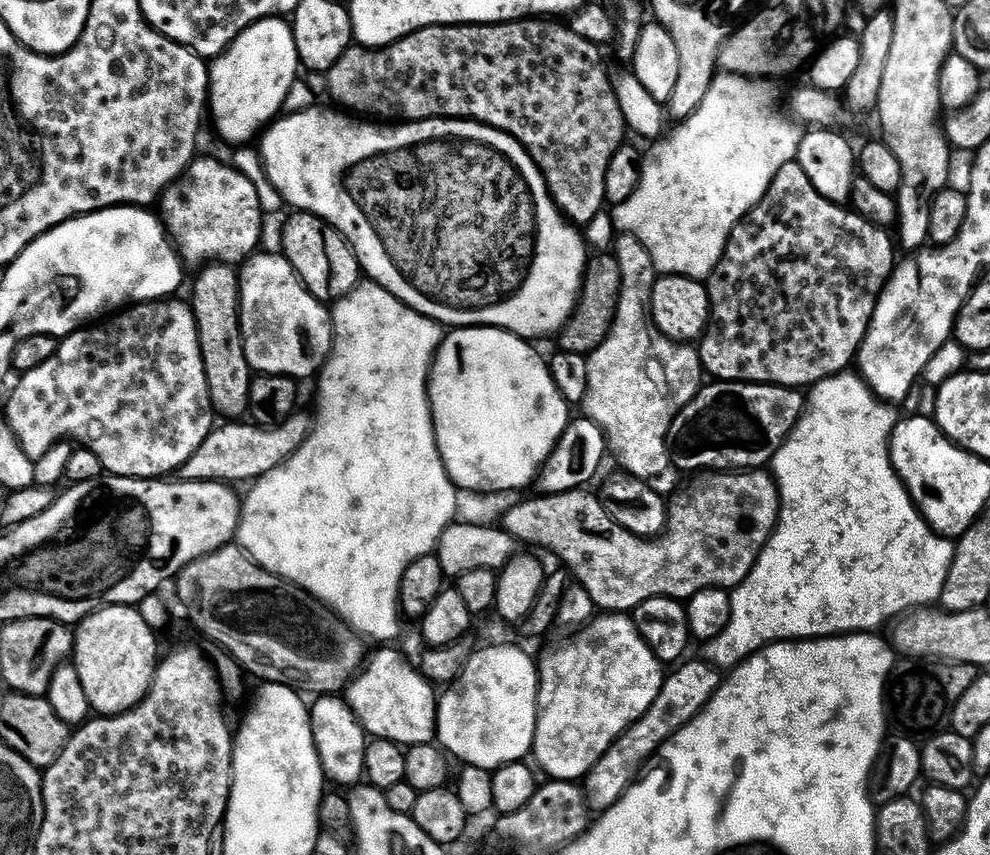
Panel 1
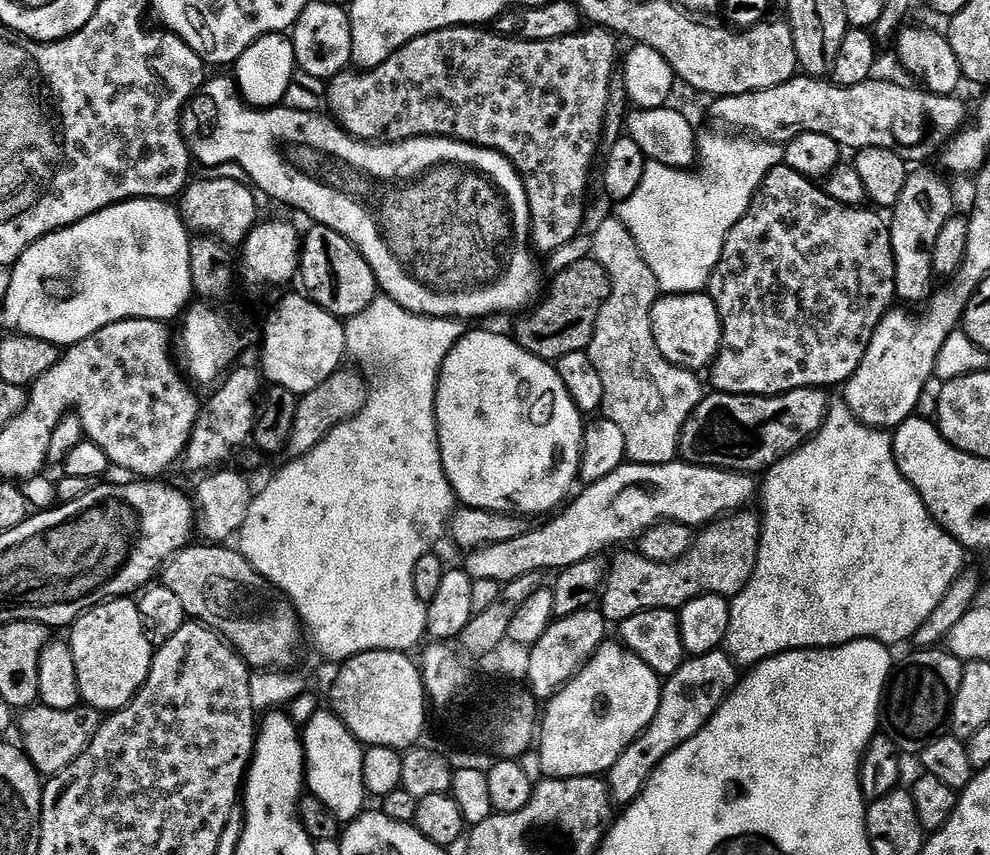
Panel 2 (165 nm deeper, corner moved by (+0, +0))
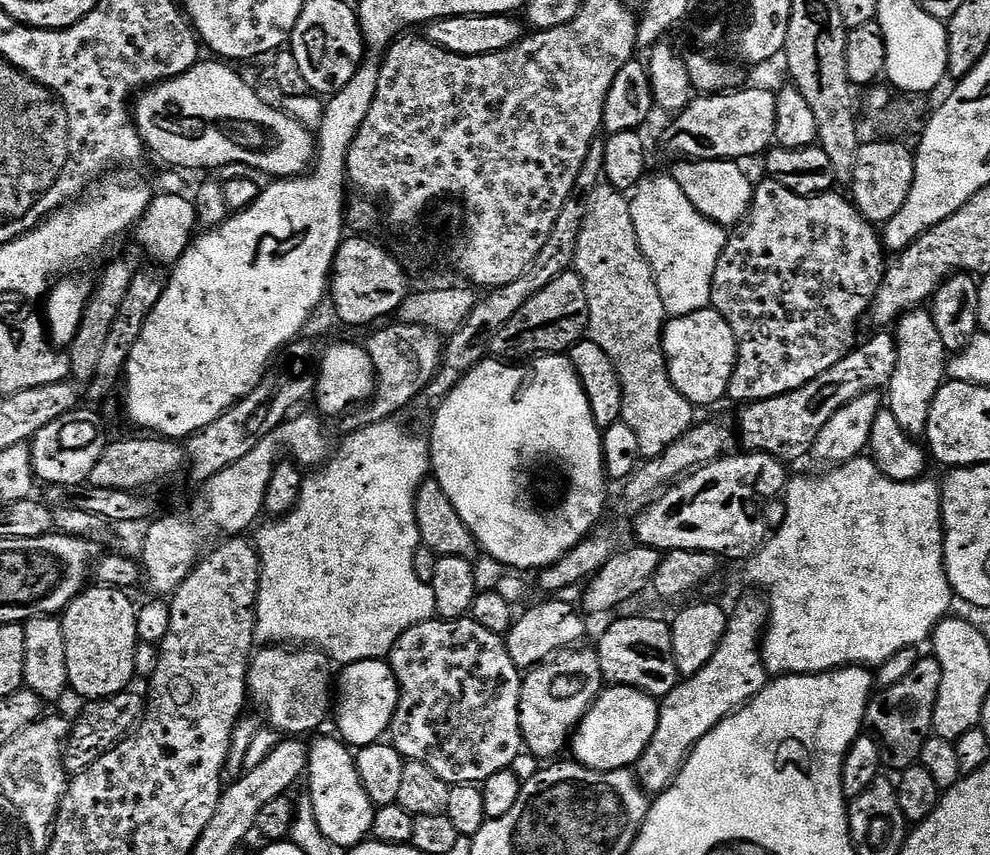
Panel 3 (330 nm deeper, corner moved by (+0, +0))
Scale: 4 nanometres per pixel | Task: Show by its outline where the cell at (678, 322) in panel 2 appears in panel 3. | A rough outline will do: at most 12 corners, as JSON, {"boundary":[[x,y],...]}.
{"boundary":[[709,306],[664,325],[672,384],[694,406],[728,395],[734,330]]}

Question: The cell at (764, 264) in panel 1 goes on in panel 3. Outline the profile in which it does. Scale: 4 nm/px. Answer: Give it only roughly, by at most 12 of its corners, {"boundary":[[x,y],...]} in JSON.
{"boundary":[[764,178],[711,307],[727,399],[809,384],[882,286],[879,231],[836,190]]}

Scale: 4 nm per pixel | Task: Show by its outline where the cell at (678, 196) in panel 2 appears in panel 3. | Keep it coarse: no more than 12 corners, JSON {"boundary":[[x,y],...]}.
{"boundary":[[672,175],[640,181],[634,230],[672,318],[711,305],[728,236]]}

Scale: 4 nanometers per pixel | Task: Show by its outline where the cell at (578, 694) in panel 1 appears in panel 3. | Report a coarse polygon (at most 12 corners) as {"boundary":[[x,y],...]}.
{"boundary":[[621,684],[592,701],[570,741],[599,772],[635,765],[657,697]]}

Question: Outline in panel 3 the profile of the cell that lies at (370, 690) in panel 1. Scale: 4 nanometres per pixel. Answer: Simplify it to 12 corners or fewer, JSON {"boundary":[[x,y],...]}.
{"boundary":[[385,659],[341,669],[334,720],[349,747],[377,743],[401,703]]}

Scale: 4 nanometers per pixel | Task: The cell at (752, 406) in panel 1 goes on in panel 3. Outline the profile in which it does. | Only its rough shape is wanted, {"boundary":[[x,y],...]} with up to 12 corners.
{"boundary":[[872,336],[806,386],[745,403],[738,444],[811,453],[863,392],[887,389],[896,341]]}

